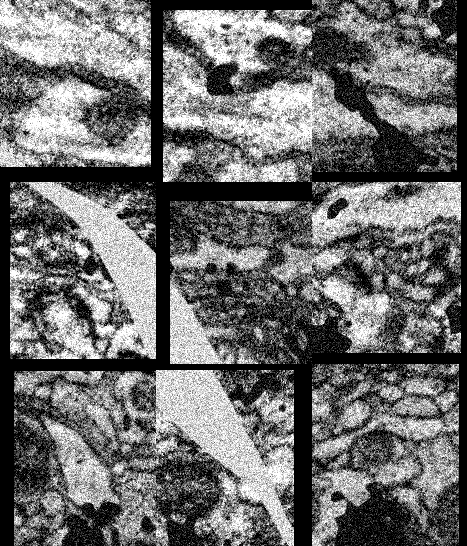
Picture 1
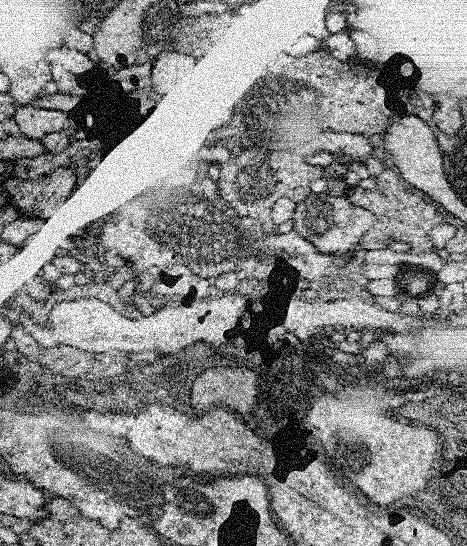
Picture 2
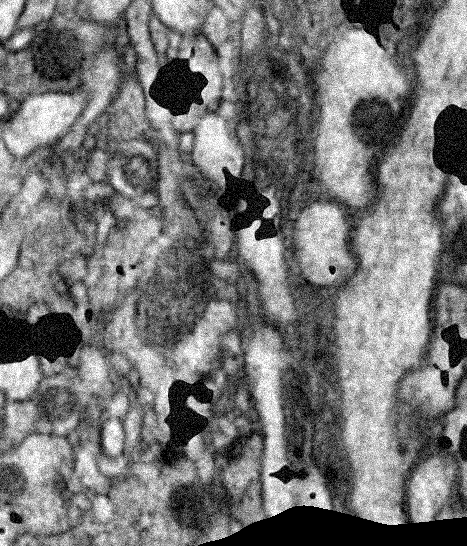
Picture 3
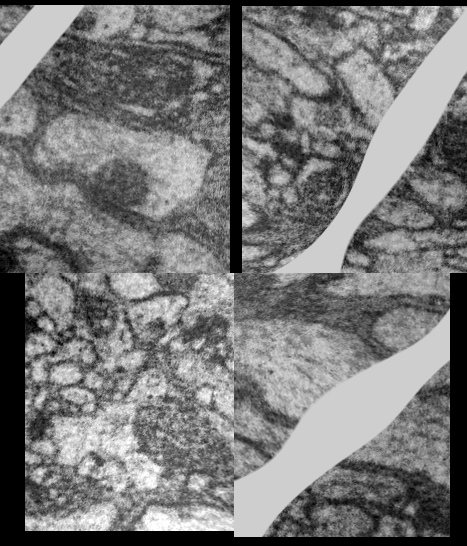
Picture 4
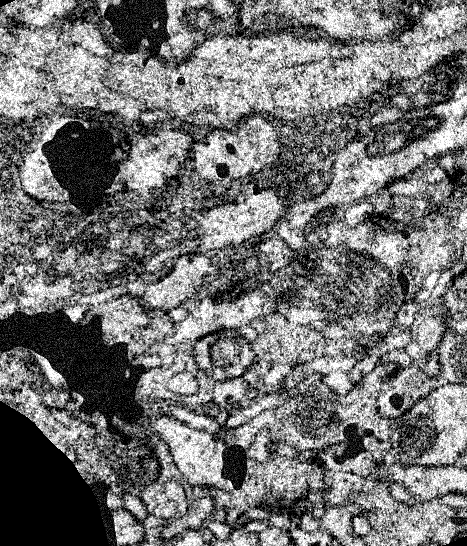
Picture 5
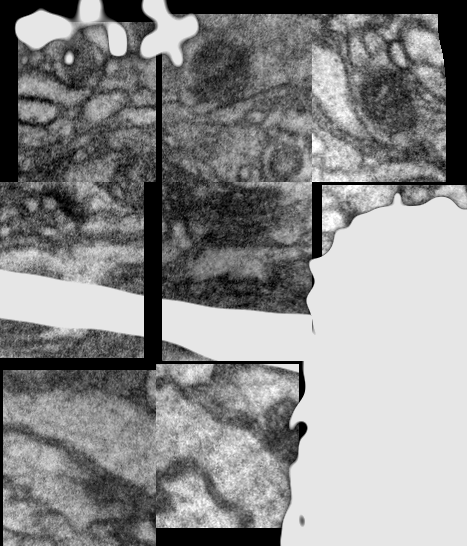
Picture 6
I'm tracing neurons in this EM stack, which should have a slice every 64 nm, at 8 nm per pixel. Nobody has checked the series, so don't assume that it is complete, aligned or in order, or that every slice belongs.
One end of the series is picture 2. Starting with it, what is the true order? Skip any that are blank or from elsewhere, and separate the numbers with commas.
2, 1, 6, 5, 3, 4

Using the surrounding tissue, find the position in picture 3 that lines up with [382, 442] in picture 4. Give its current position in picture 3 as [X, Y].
[405, 303]

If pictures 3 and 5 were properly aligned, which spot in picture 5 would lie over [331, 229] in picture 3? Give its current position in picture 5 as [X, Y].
[220, 151]

